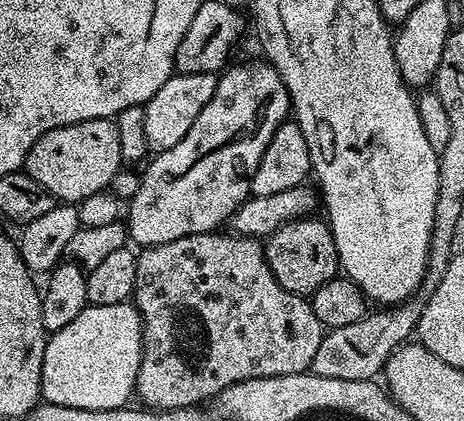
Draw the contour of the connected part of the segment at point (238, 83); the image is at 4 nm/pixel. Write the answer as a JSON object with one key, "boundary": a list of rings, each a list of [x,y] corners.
{"boundary":[[[266,61],[260,63],[239,63],[228,66],[226,70],[218,76],[217,89],[213,93],[213,97],[209,101],[209,105],[205,105],[205,109],[201,109],[197,121],[193,121],[193,126],[189,128],[189,133],[185,133],[185,137],[181,137],[181,141],[177,141],[177,145],[173,145],[173,149],[165,149],[158,152],[142,168],[140,187],[137,193],[129,202],[127,208],[127,219],[125,218],[125,226],[132,244],[140,243],[140,248],[146,249],[156,247],[157,245],[165,245],[169,241],[177,241],[181,237],[189,237],[190,235],[209,235],[220,230],[222,223],[226,224],[235,211],[244,203],[251,195],[251,174],[257,169],[257,165],[261,161],[261,157],[265,153],[265,149],[269,145],[269,141],[273,141],[273,133],[277,133],[277,129],[288,118],[291,110],[291,98],[285,89],[285,85],[281,81],[281,77],[277,73],[277,69],[272,67]]]}

